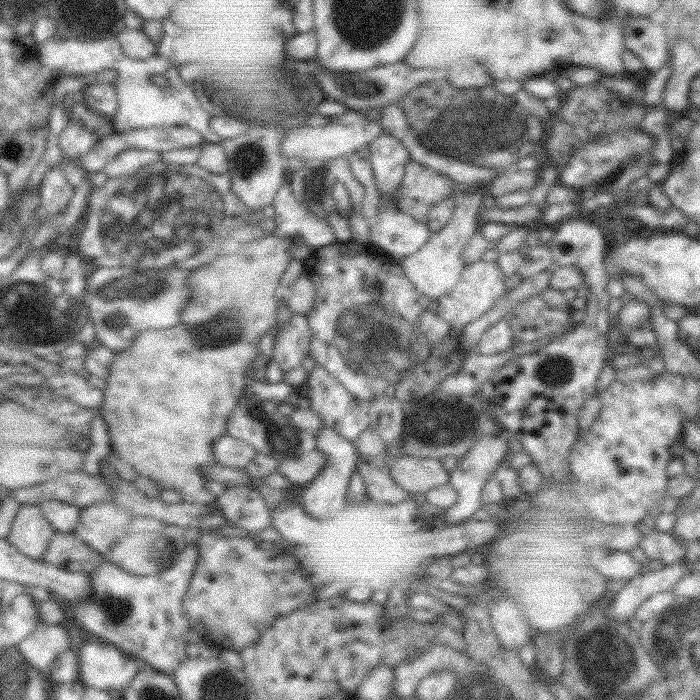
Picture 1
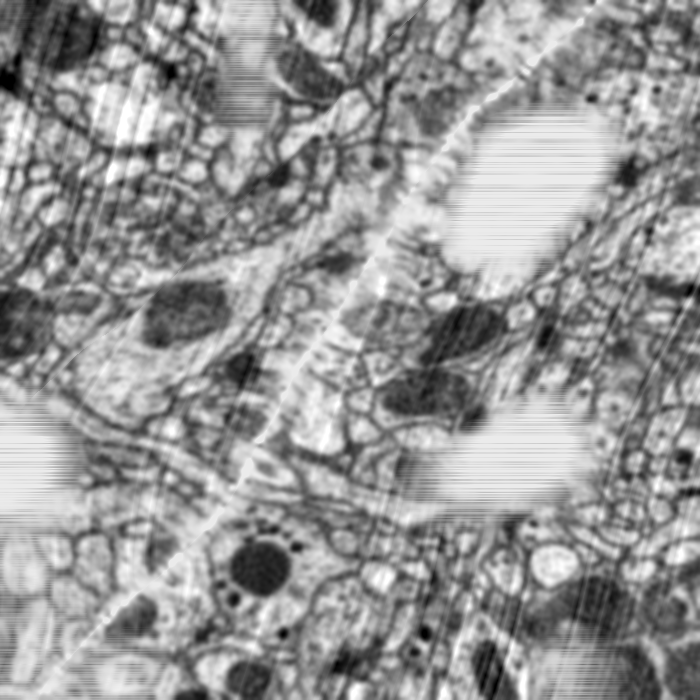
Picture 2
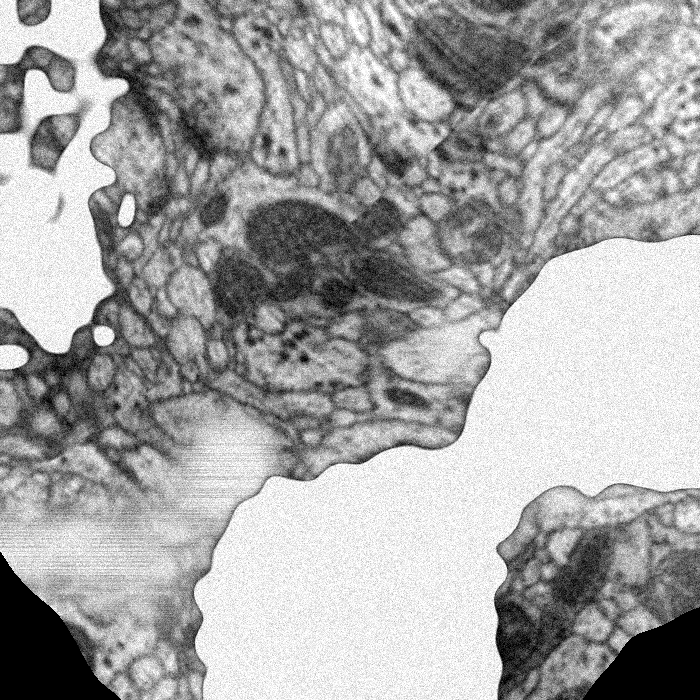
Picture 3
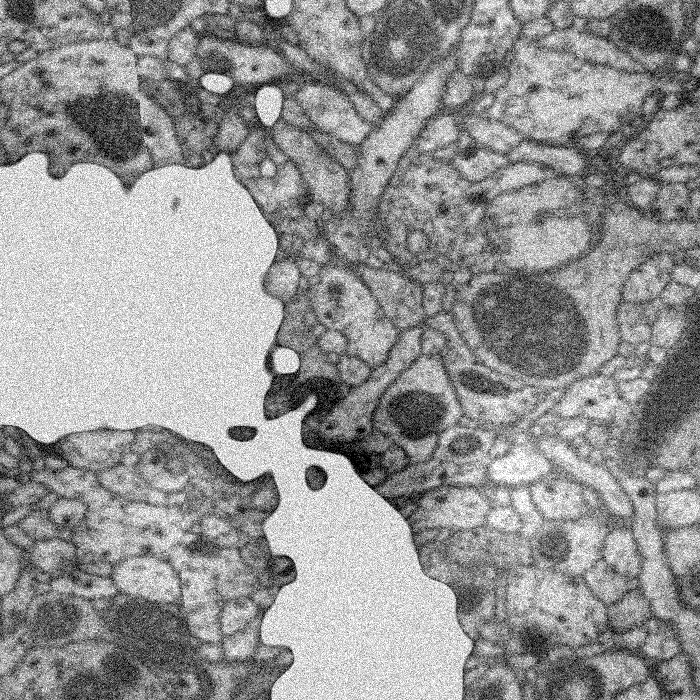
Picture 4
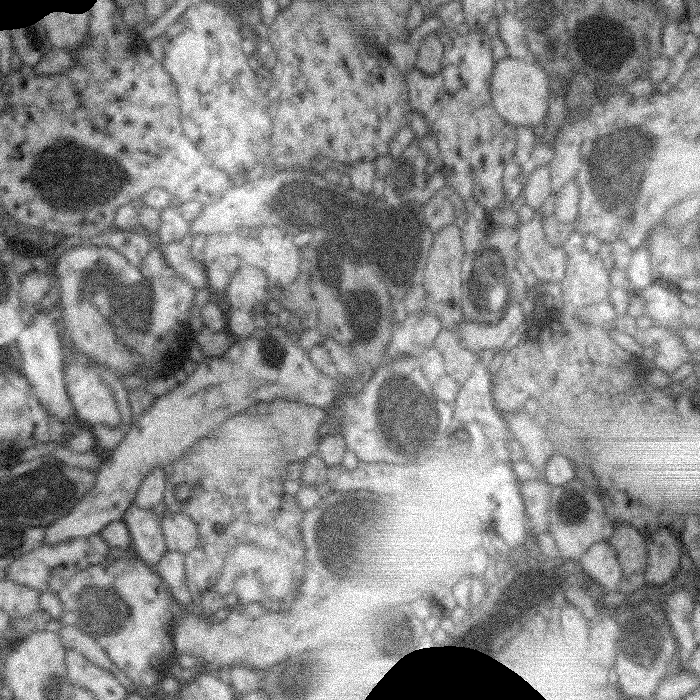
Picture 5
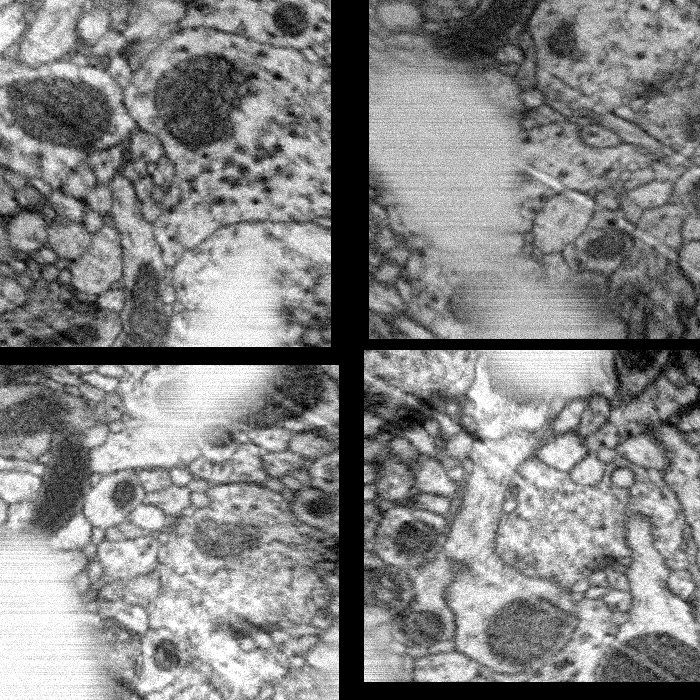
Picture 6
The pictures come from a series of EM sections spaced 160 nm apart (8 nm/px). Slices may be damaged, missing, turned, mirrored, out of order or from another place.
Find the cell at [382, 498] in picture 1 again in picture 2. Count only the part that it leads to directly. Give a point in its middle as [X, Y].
[362, 430]

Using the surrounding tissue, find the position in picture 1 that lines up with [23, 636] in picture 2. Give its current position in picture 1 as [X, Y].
[11, 587]

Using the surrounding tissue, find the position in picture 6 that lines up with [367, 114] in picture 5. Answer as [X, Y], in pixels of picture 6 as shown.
[584, 77]

